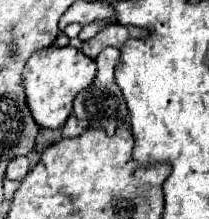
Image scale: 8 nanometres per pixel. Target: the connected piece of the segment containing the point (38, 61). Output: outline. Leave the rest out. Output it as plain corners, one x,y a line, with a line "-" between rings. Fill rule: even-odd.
50,46
46,50
36,52
24,72
22,72
22,86
26,92
26,104
32,112
32,118
42,128
60,128
64,126
66,118
72,114
72,102
80,90
92,84
96,74
96,64
92,58
84,56
78,48
66,46

